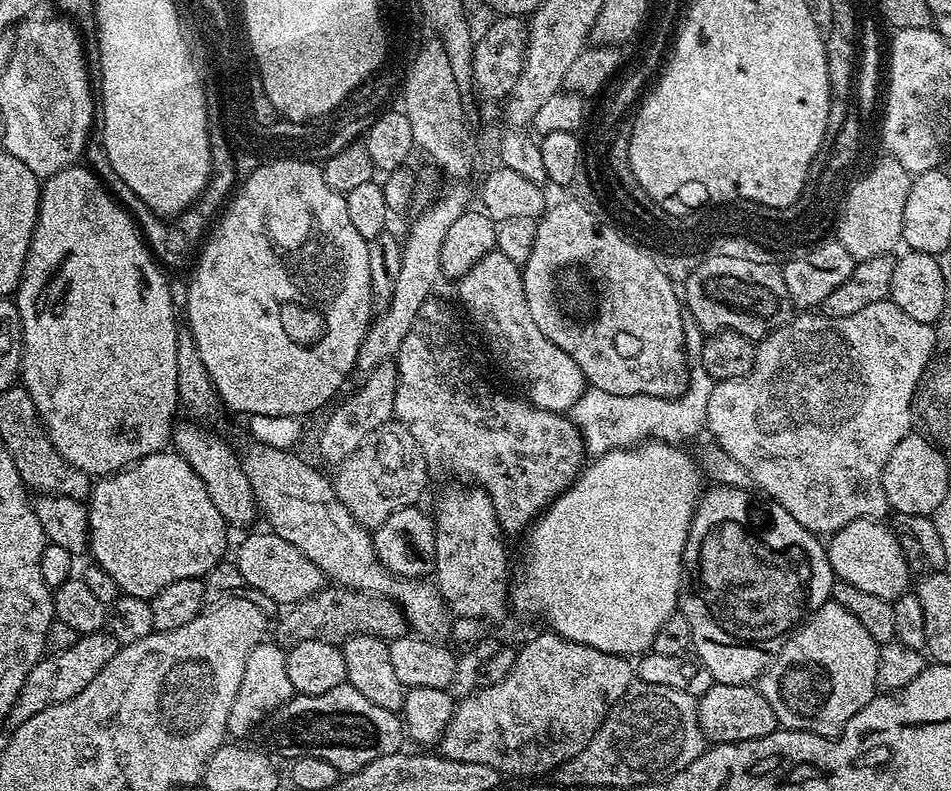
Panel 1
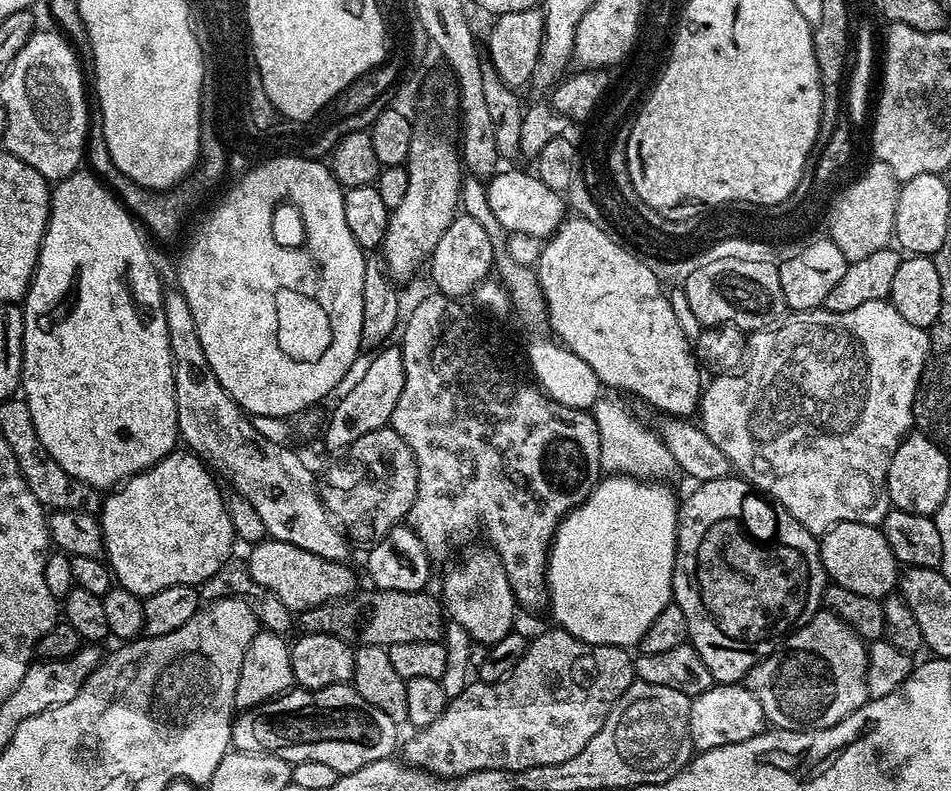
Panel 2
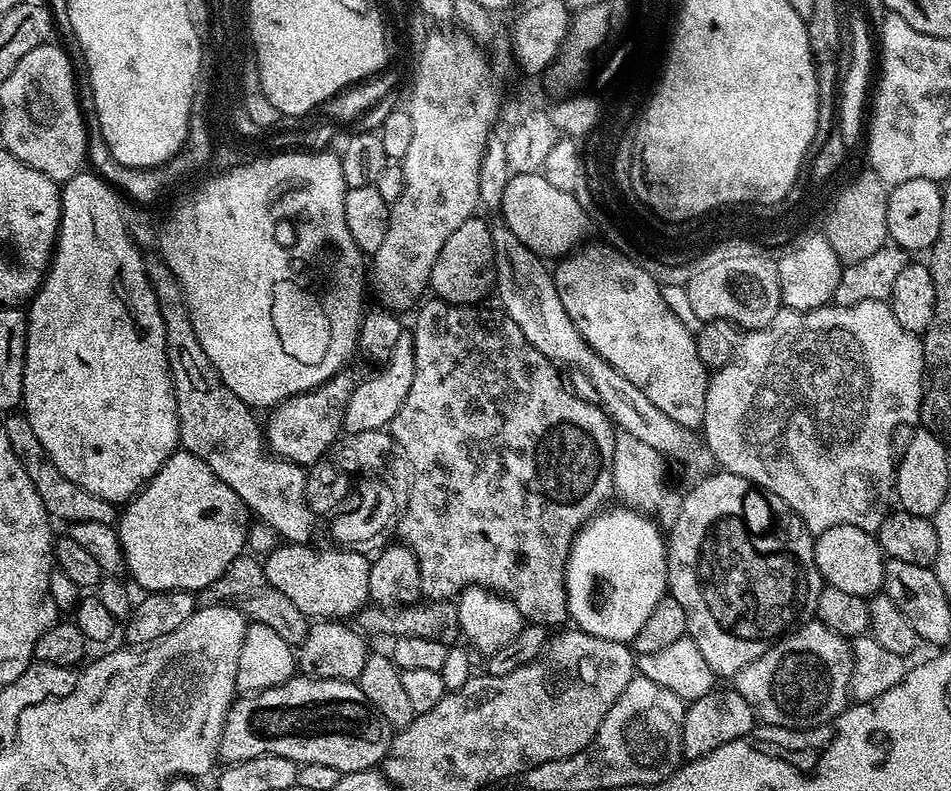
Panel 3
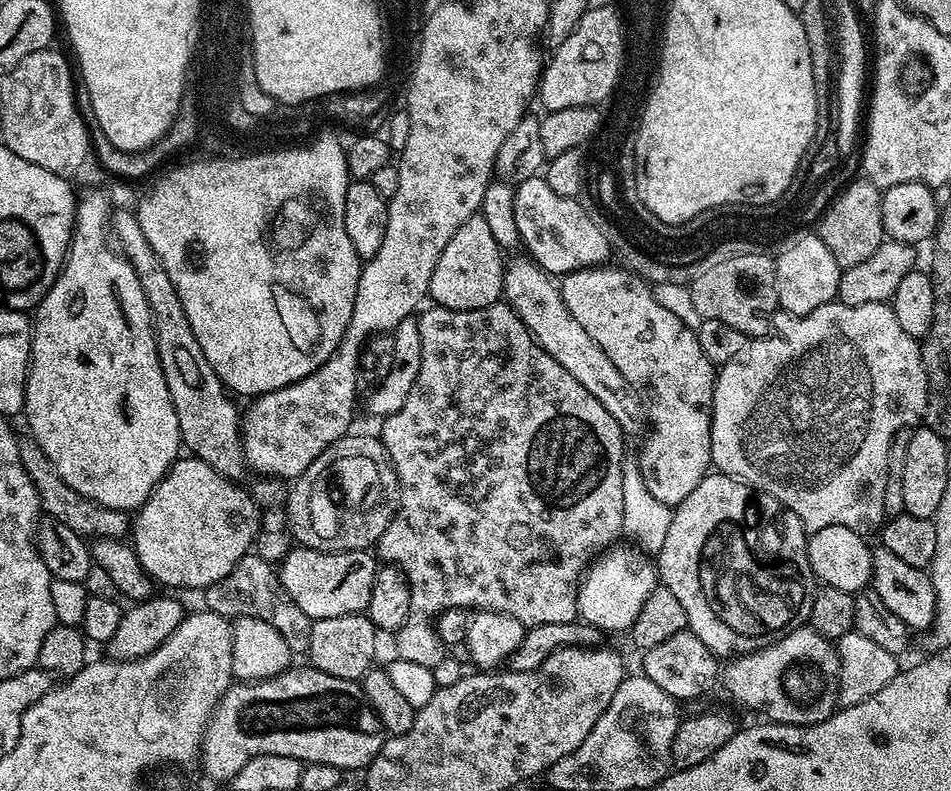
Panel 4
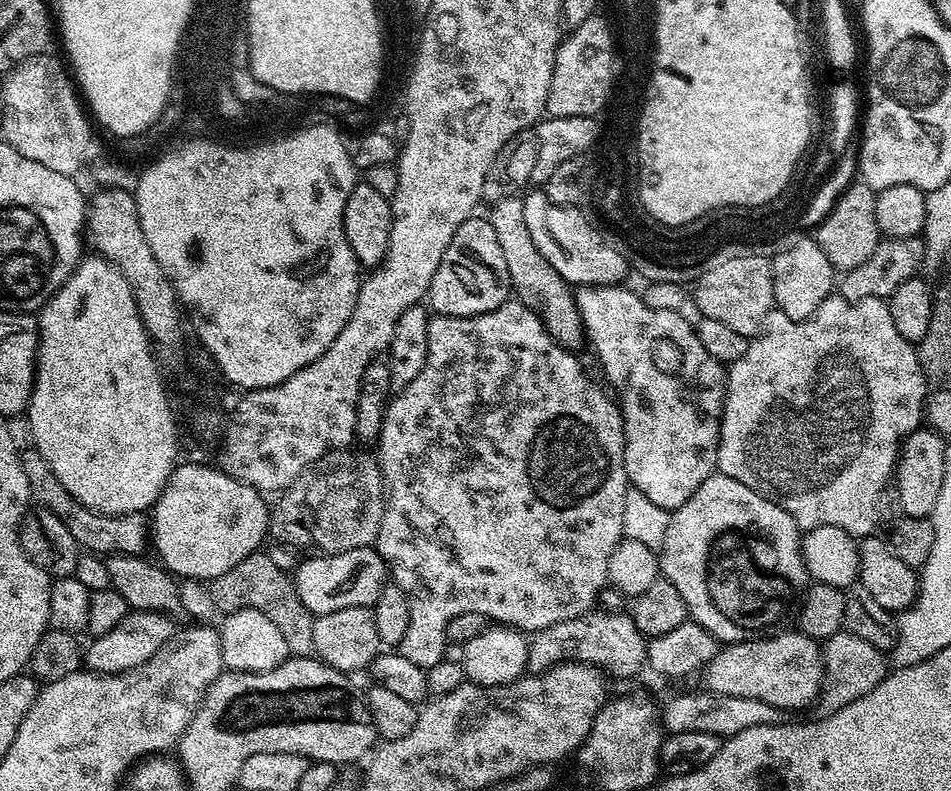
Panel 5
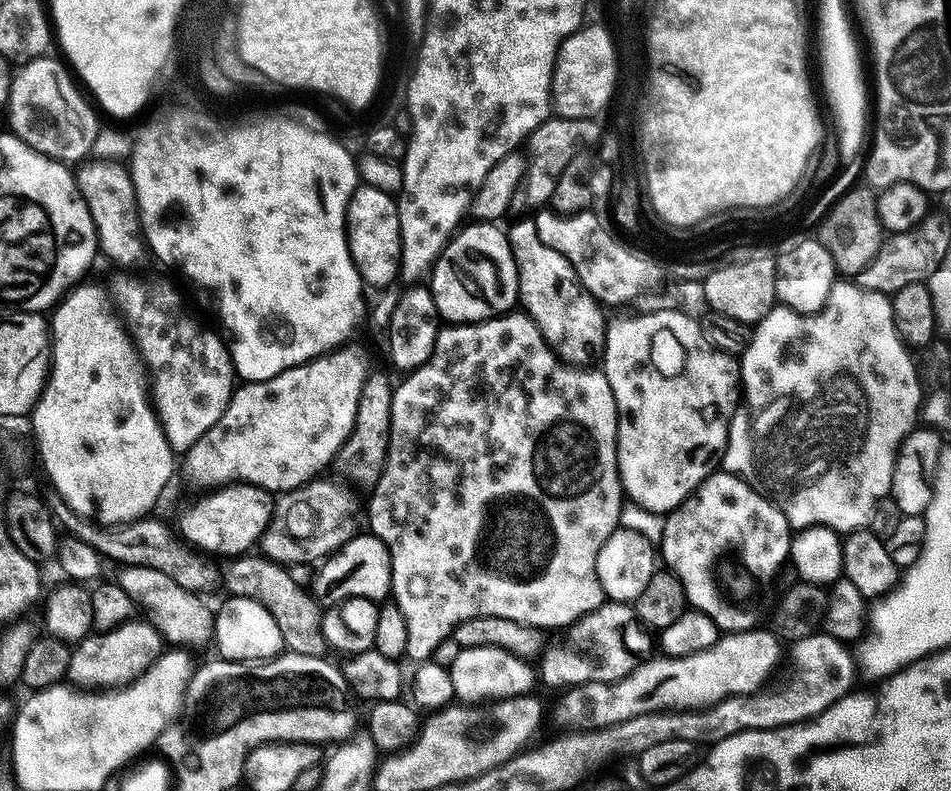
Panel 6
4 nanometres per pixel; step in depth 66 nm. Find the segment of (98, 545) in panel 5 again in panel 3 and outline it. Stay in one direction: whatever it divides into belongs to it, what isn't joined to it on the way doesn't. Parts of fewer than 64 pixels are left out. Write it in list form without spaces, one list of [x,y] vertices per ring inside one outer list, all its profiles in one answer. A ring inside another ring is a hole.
[[[16,414],[5,415],[2,420],[6,426],[6,438],[10,438],[10,446],[14,450],[14,454],[18,454],[18,462],[22,462],[26,474],[30,474],[30,482],[34,482],[34,490],[38,490],[38,498],[42,498],[49,517],[55,518],[57,521],[59,521],[58,519],[68,520],[69,525],[78,522],[106,522],[115,525],[118,520],[117,505],[98,498],[94,494],[90,494],[90,490],[82,490],[82,486],[70,482],[70,478],[66,478],[62,474],[62,470],[58,470],[58,466],[54,466],[54,462],[46,454],[42,442],[38,442],[38,434],[34,434],[34,426],[30,426],[28,417],[23,414],[12,415]]]

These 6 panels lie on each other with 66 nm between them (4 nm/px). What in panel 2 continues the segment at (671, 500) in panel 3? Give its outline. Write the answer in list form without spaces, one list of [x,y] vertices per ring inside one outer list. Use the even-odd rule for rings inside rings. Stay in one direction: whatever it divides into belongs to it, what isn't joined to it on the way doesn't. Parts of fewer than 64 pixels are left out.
[[[601,398],[590,409],[594,422],[598,426],[598,438],[600,439],[600,466],[605,473],[619,474],[622,476],[635,476],[643,482],[668,482],[672,475],[677,475],[678,467],[672,454],[663,439],[659,435],[647,436],[644,428],[628,413],[624,404],[616,400]]]

